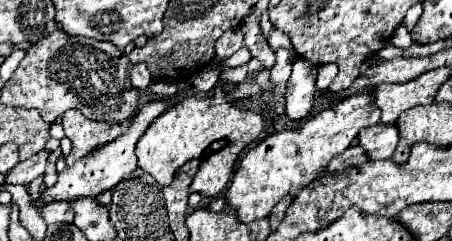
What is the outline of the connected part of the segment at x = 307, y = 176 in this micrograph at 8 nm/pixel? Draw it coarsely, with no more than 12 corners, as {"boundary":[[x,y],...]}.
{"boundary":[[375,87],[249,149],[225,193],[239,221],[267,217],[321,177],[361,127]]}

